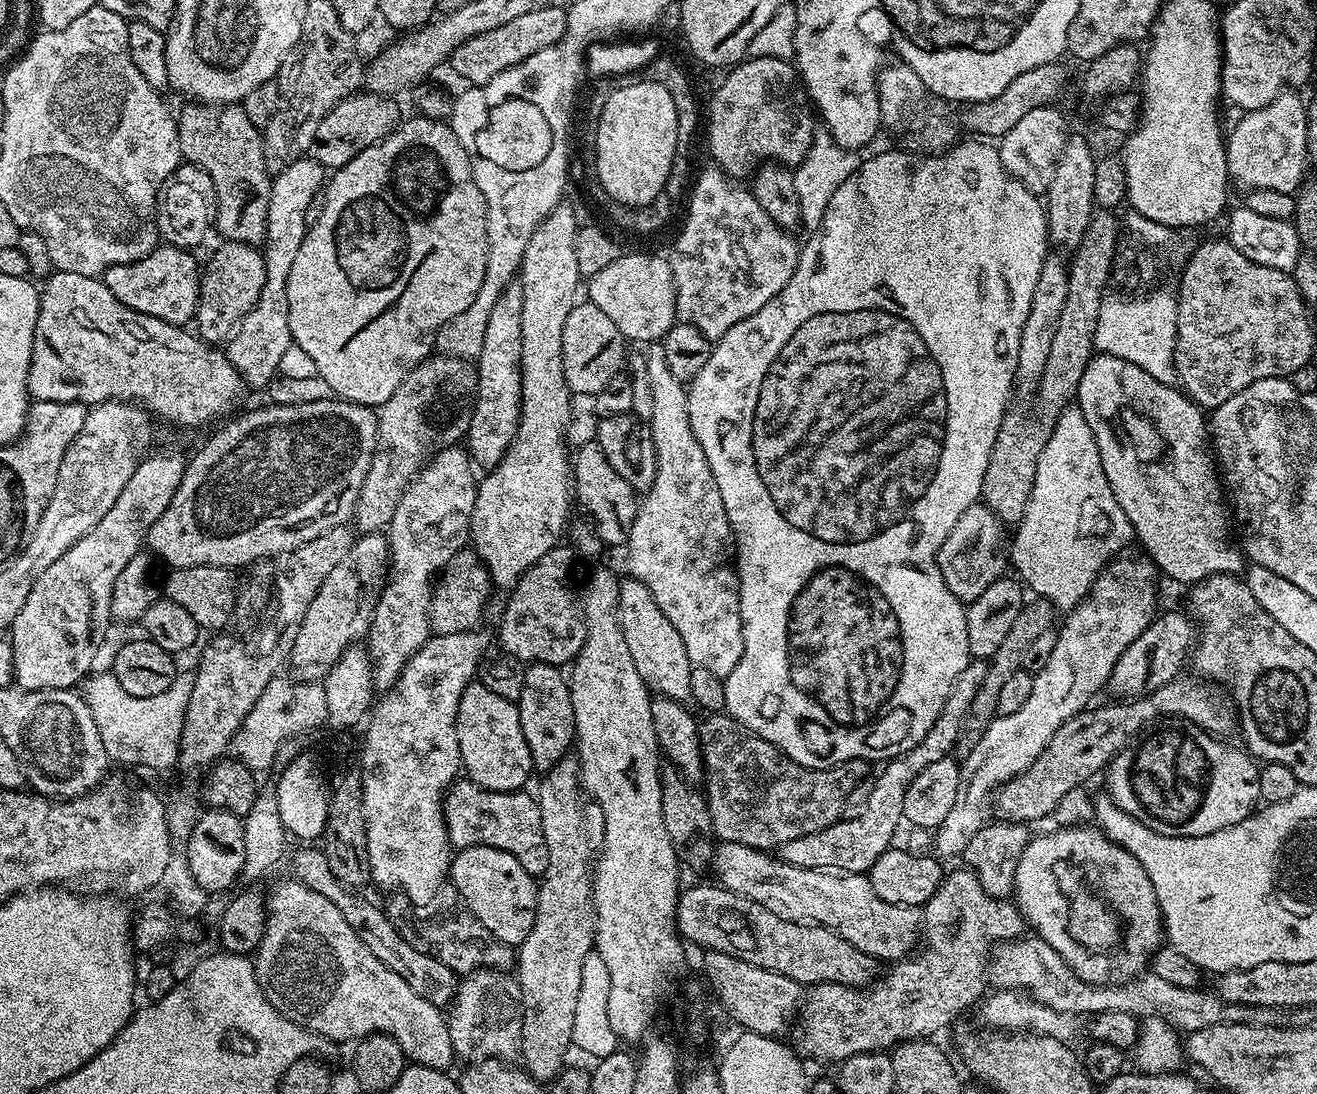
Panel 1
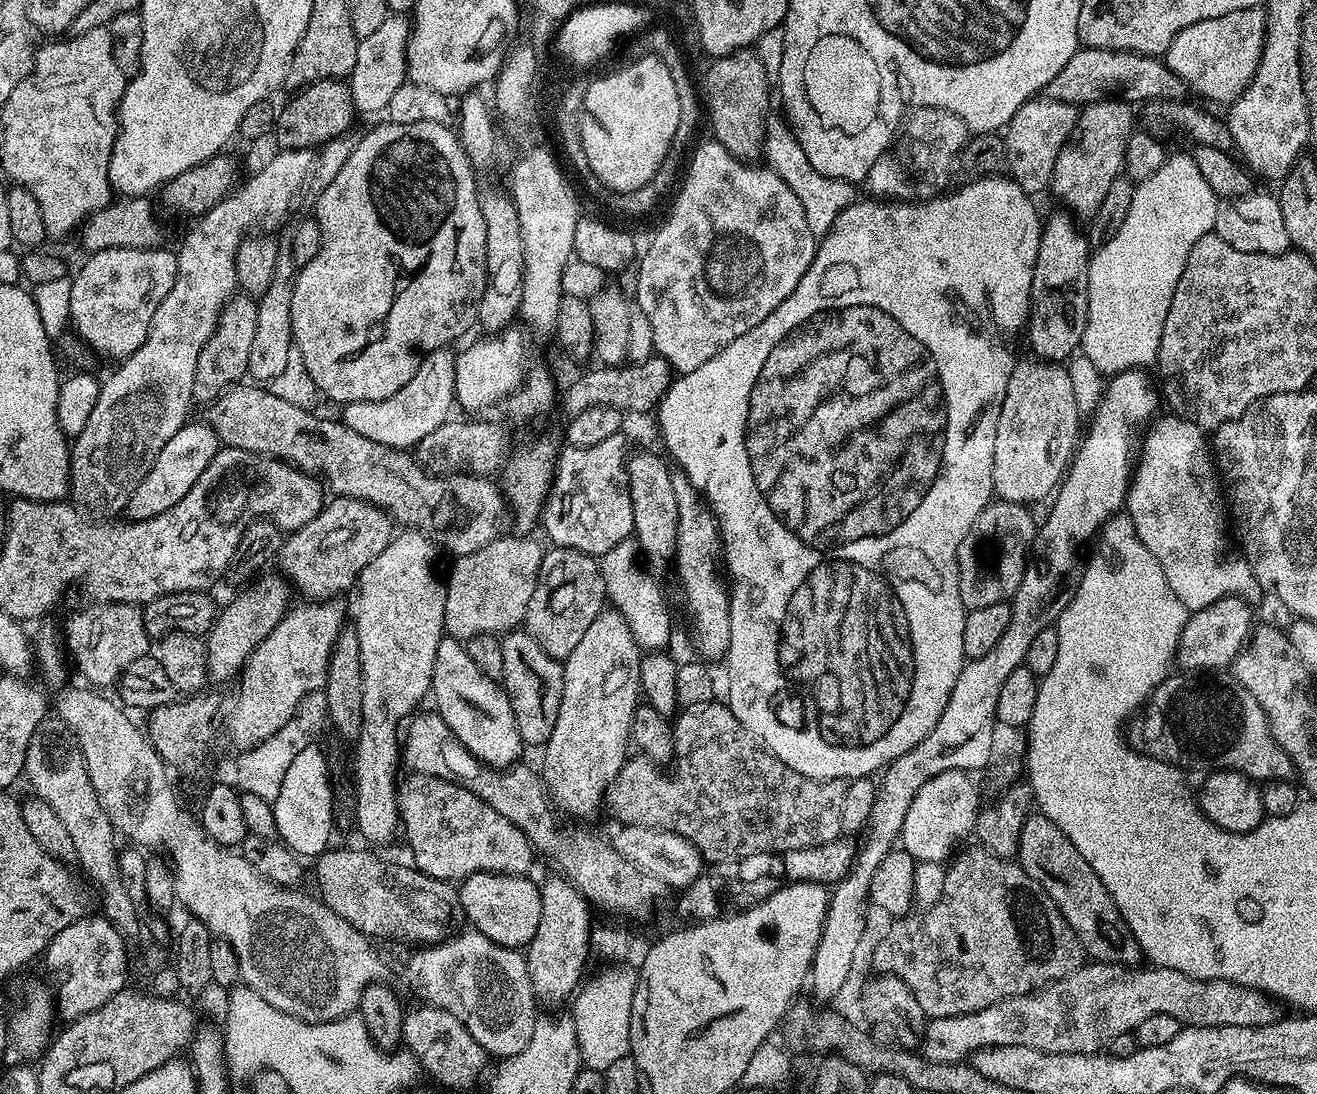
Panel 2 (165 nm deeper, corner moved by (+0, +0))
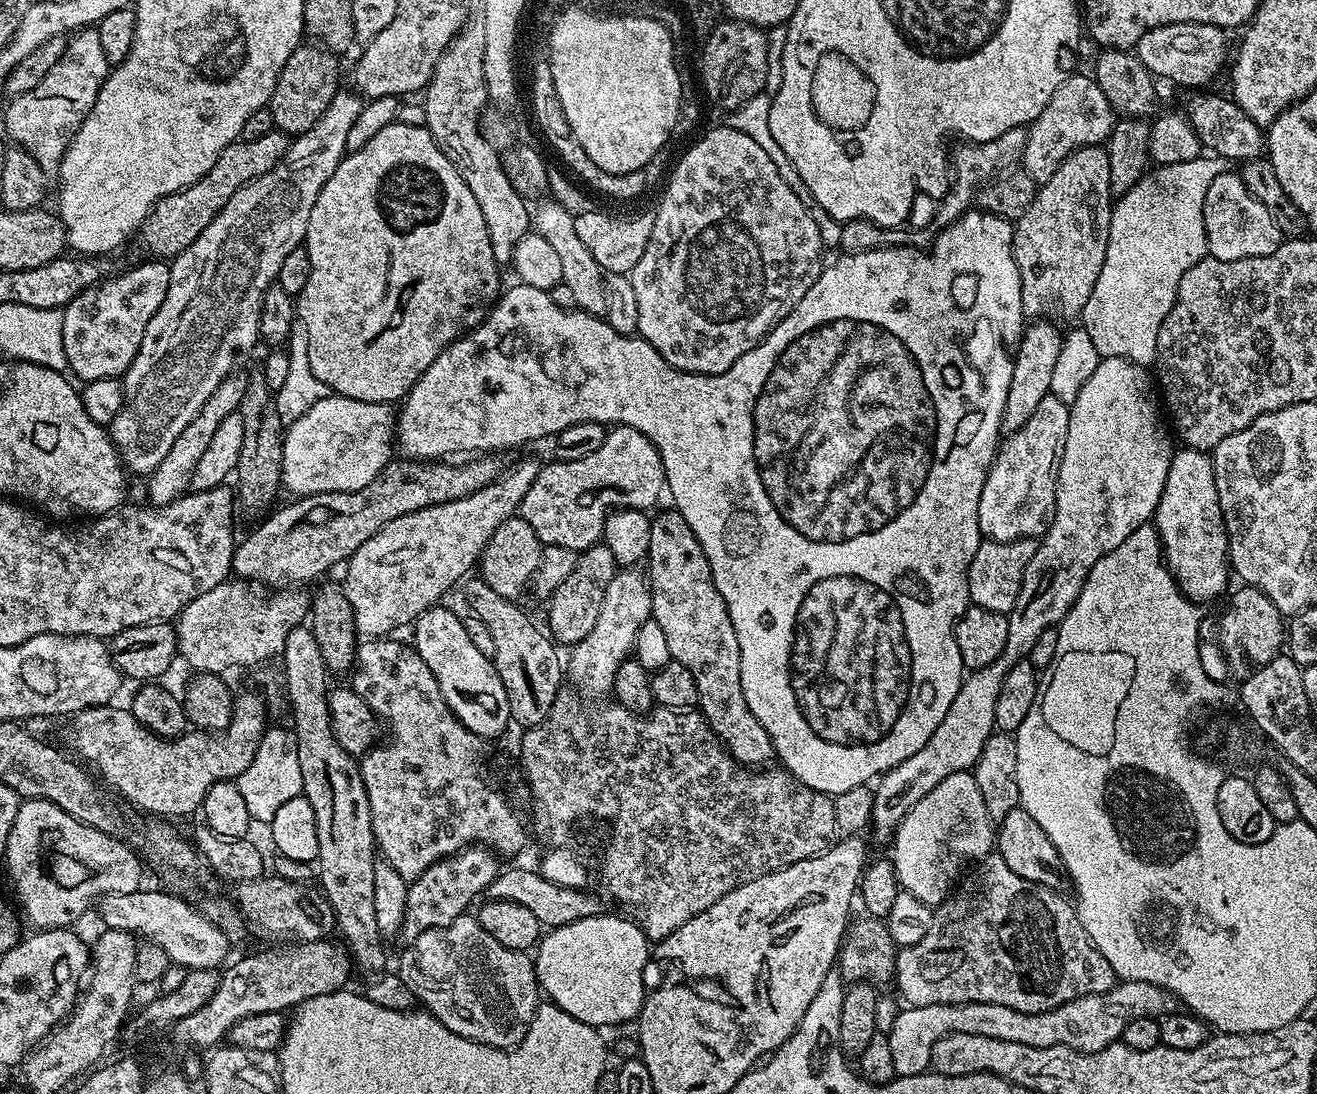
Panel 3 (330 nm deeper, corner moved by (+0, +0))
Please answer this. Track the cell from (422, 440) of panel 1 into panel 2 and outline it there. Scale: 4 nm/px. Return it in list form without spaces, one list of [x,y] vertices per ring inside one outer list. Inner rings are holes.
[[[336,496],[329,499],[320,509],[320,513],[310,522],[306,522],[306,526],[297,528],[283,541],[279,548],[278,563],[285,568],[283,571],[291,587],[295,591],[297,588],[304,595],[305,601],[323,602],[339,597],[339,592],[346,591],[348,587],[351,589],[359,581],[362,570],[366,570],[366,566],[370,566],[370,562],[374,562],[374,558],[378,558],[382,550],[386,550],[393,535],[394,521],[385,509],[370,503],[369,500],[359,500],[353,496]]]

